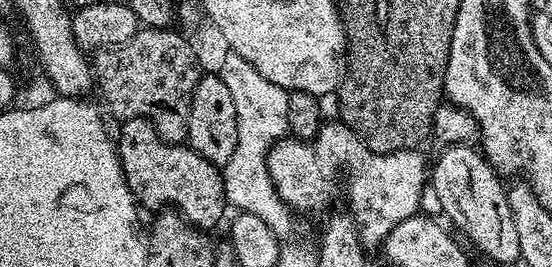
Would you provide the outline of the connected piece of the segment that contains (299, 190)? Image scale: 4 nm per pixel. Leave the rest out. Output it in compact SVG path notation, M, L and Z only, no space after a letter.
M320 128L320 133L311 140L295 136L285 136L272 145L268 150L268 171L270 180L278 192L278 196L287 206L291 206L297 215L312 214L324 202L324 197L332 190L332 177L336 174L336 166L343 162L355 164L359 158L364 158L364 170L359 170L353 165L348 178L348 202L350 213L355 221L357 230L360 231L360 241L365 247L379 247L384 239L396 225L408 217L415 215L421 209L420 195L426 185L426 168L424 172L424 158L419 149L400 150L400 158L388 158L388 166L404 166L404 174L380 174L380 154L370 147L365 146L359 134L353 130L326 130Z

